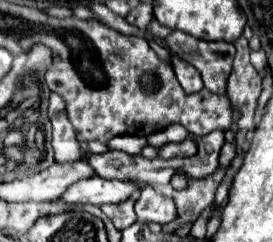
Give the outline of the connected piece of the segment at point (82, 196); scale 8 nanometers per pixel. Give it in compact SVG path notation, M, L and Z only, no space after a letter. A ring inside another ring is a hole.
M94 174L92 178L84 178L68 186L68 190L60 196L60 200L68 204L80 202L80 204L102 206L102 204L114 204L114 202L126 200L134 192L134 188L136 186L132 182L104 180Z

